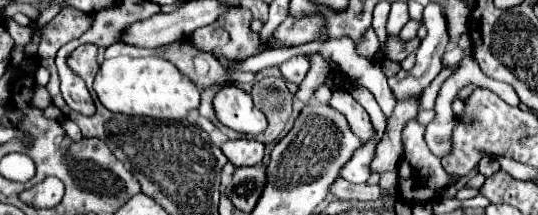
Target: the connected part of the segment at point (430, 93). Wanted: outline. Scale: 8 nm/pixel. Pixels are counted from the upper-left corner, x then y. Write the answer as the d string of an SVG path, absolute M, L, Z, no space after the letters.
M445 68L445 70L441 70L441 74L439 74L439 76L437 76L423 91L419 103L420 110L434 108L435 100L443 82L445 82L445 78L447 78L447 76L451 76L451 74L453 74L453 70L447 70L447 68Z

